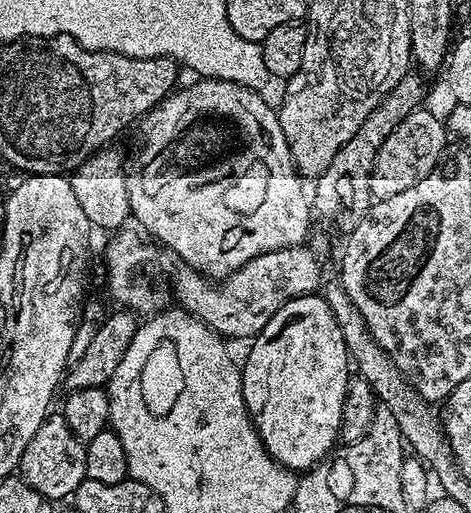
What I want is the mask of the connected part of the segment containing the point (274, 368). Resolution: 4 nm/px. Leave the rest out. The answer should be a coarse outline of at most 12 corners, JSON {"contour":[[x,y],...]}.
{"contour":[[325,295],[284,302],[241,365],[263,446],[339,443],[350,352]]}

